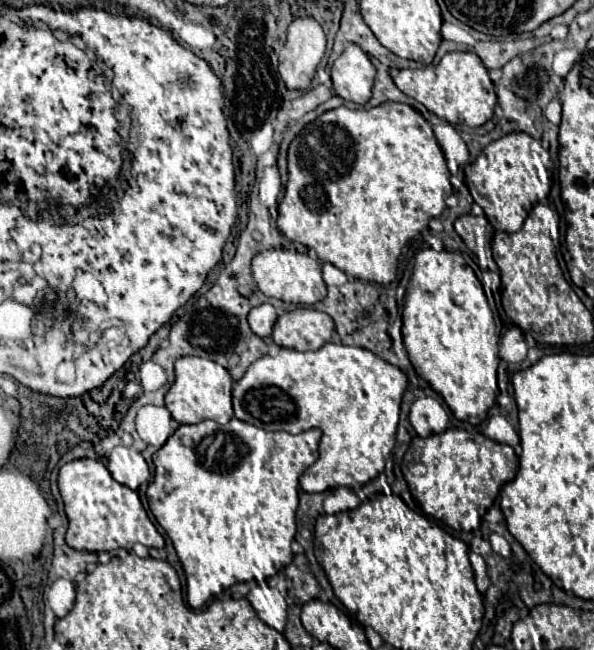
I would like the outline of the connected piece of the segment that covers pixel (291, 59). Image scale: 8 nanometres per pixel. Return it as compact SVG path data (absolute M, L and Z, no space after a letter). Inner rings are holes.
M294 17L286 31L286 45L280 51L280 75L288 89L308 89L316 67L326 51L326 35L314 17Z

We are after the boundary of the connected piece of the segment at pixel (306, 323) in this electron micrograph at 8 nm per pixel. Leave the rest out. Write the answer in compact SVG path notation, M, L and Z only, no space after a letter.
M300 307L278 317L272 339L280 347L308 351L320 349L324 343L328 343L332 333L334 321L328 313Z

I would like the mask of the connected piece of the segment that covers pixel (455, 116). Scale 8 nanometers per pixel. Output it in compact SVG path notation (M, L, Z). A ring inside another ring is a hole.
M468 51L446 53L438 65L396 71L394 83L402 93L420 101L428 111L436 113L450 125L480 127L494 115L494 107L498 103L494 83L488 77L488 69L480 61L480 57L476 57L476 53Z

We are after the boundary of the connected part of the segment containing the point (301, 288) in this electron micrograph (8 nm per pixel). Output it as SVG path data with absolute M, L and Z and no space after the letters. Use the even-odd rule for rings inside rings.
M286 249L262 251L252 259L252 277L258 285L258 289L266 297L274 297L284 303L312 305L312 303L318 303L326 297L326 285L322 281L320 263L316 259L310 259L304 253L286 251Z

